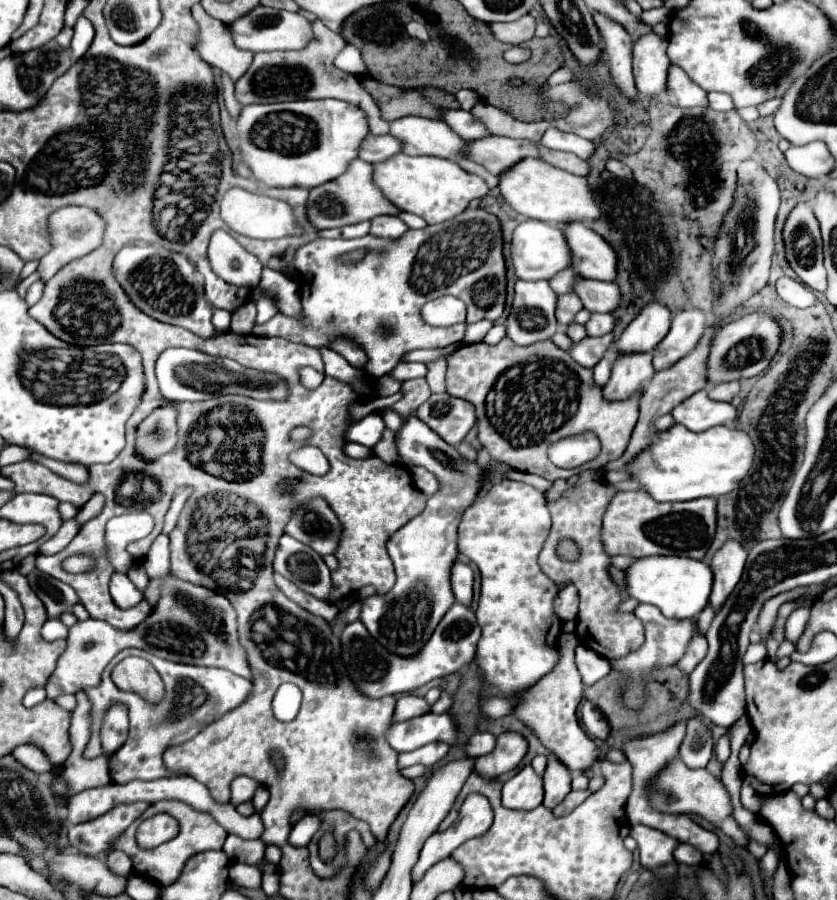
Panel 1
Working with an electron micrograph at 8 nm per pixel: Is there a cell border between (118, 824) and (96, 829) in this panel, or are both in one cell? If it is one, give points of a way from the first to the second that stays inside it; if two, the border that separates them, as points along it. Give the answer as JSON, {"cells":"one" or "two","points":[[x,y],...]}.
{"cells":"one","points":[[106,825]]}

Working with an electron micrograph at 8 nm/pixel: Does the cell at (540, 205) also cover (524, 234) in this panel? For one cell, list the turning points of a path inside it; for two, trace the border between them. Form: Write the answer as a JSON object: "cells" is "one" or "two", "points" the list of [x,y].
{"cells":"two","points":[[522,218],[541,220],[563,229]]}

